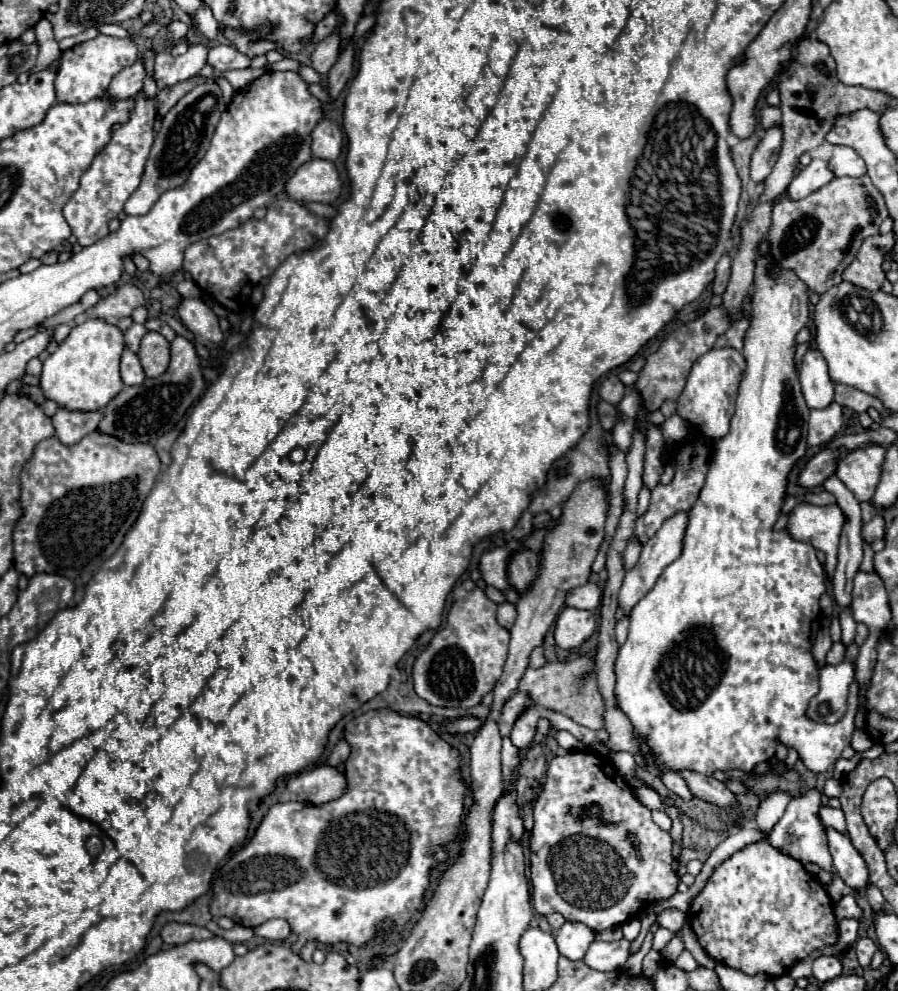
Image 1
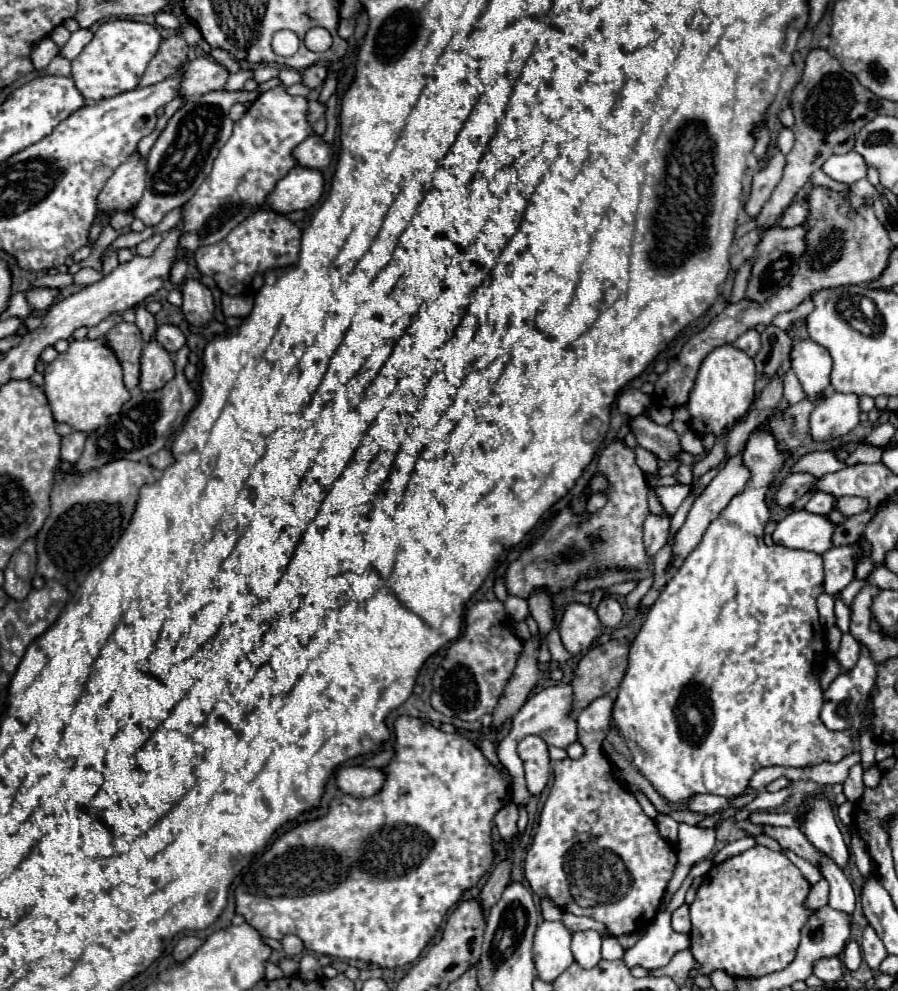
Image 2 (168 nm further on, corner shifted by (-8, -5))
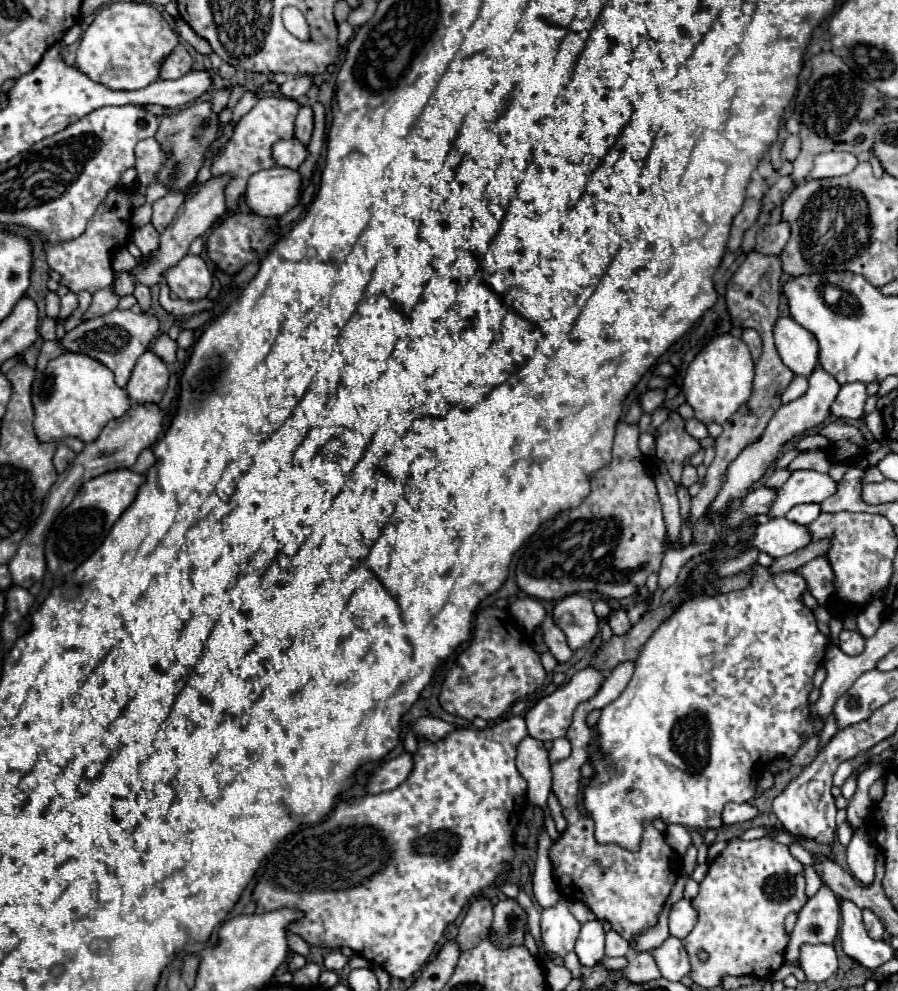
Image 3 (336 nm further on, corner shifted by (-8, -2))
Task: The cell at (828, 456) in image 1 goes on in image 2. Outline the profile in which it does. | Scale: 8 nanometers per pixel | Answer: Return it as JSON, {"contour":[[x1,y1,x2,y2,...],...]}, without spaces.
{"contour":[[798,472,798,474,790,474,782,484,780,490,776,492,776,502,780,506,790,506,794,504,798,498,802,498,812,484,816,484,816,476,810,472]]}

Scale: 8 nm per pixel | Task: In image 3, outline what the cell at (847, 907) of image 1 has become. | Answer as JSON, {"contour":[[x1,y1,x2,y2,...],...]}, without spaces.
{"contour":[[822,883,818,893,798,913,796,927,786,947,786,961,796,963,802,943,832,943,840,927,838,897]]}

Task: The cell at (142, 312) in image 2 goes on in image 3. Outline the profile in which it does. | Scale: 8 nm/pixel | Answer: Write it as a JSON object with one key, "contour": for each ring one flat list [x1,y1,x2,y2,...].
{"contour":[[134,281,134,297,138,299,138,305,146,311,150,307,150,287,142,285,140,281]]}

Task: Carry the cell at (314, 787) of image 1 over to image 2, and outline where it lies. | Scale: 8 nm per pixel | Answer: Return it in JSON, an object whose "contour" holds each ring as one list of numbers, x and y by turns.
{"contour":[[348,766,336,772,336,786,350,796,368,798,374,796,384,782,384,774,380,768,362,768,362,766]]}

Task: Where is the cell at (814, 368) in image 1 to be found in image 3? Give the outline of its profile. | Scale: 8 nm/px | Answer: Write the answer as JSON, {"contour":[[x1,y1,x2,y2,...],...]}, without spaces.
{"contour":[[778,317,774,323,774,341,782,363,796,375,808,377,818,363,818,341,792,317]]}

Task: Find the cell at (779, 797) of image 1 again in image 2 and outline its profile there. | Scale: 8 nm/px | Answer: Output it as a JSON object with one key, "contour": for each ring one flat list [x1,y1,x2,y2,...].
{"contour":[[784,850,784,854,786,854,786,858,792,862,792,864,796,864,800,870,802,870,802,874,804,874,804,878,810,882,810,884,816,884,822,876,820,876,820,872,818,872,818,868,814,866,814,864,810,864,810,862,806,862,806,860,802,860,800,856,796,856,792,850]]}

